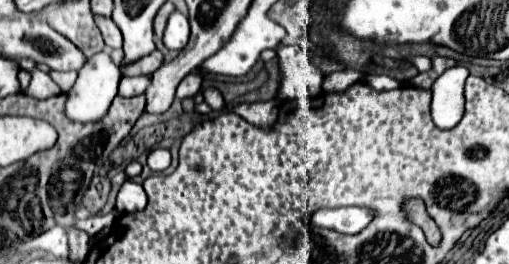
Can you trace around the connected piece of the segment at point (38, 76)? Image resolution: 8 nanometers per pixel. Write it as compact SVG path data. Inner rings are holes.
M18 60L18 64L20 64L20 68L26 68L26 70L30 70L30 72L32 72L30 86L26 88L26 92L24 92L24 94L28 94L28 96L32 96L32 98L42 100L42 98L58 96L58 94L62 92L46 72L40 72L40 70L36 68L36 64L34 64L34 62L30 62L30 60Z

